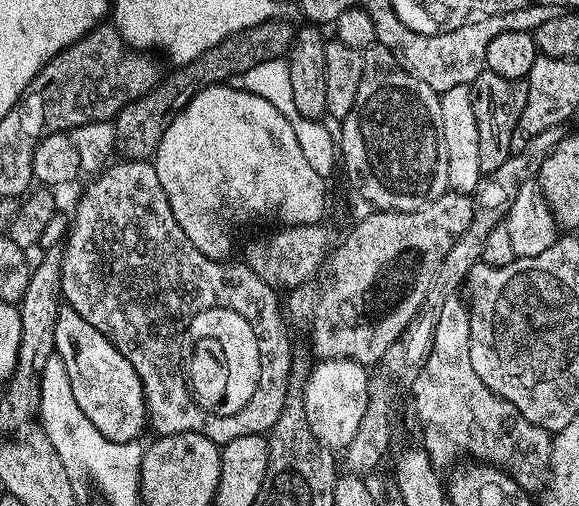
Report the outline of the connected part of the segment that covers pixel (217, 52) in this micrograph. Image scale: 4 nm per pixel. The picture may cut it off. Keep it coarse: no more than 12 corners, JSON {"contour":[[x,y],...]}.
{"contour":[[250,28],[177,67],[114,118],[115,148],[147,160],[205,87],[262,62]]}

